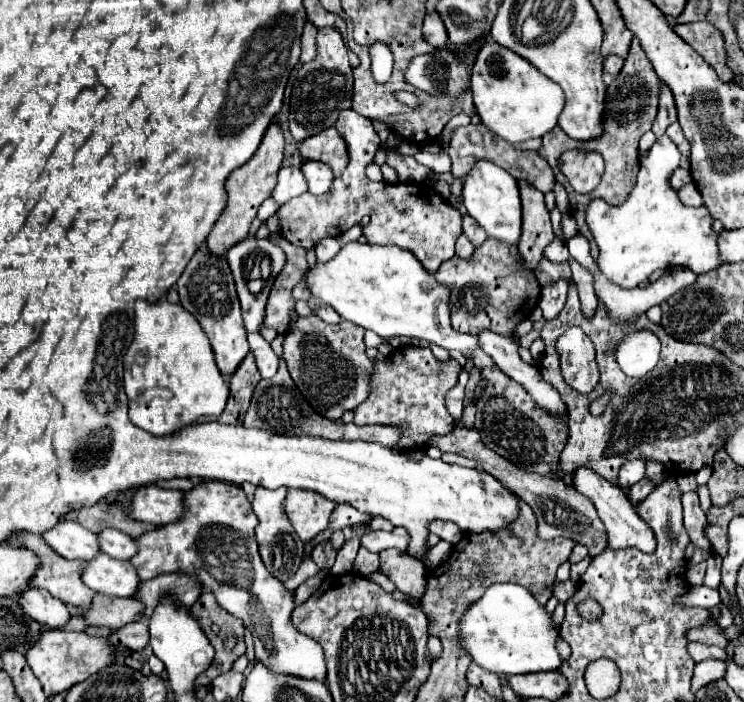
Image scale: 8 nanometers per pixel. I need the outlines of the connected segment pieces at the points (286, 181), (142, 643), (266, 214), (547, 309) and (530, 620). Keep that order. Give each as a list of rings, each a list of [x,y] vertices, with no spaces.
[[[289,166],[289,168],[281,168],[279,170],[279,180],[277,186],[273,190],[273,198],[279,204],[289,202],[295,196],[301,196],[307,192],[307,184],[305,184],[305,176],[301,172],[299,166]]]
[[[149,618],[127,624],[127,626],[119,628],[113,636],[109,636],[109,642],[117,648],[143,650],[149,644],[149,628],[147,626],[149,626]]]
[[[267,198],[267,200],[259,206],[259,214],[257,214],[257,218],[259,218],[261,222],[265,222],[265,220],[271,218],[277,210],[279,210],[279,204],[277,204],[273,198]]]
[[[557,280],[557,282],[543,288],[543,294],[539,298],[539,306],[543,310],[545,320],[551,320],[561,312],[561,308],[565,306],[565,300],[567,300],[569,284],[571,284],[569,280]]]
[[[501,582],[491,584],[483,598],[461,618],[461,644],[475,664],[495,674],[533,674],[557,670],[565,662],[557,652],[557,638],[561,636],[553,616],[541,606],[531,592],[519,584]]]

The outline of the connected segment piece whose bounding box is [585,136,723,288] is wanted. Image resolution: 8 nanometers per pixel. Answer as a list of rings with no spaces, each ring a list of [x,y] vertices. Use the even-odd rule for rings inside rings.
[[[667,136],[657,138],[657,142],[649,150],[647,158],[641,160],[637,186],[633,188],[633,192],[625,200],[625,204],[607,206],[605,200],[595,198],[587,206],[587,214],[585,214],[587,226],[599,246],[597,264],[599,264],[601,272],[611,282],[615,282],[623,288],[635,288],[637,284],[645,282],[649,278],[649,274],[653,274],[655,270],[661,270],[661,268],[685,266],[685,268],[693,270],[695,274],[705,274],[705,272],[711,272],[713,268],[719,268],[723,264],[723,260],[717,252],[717,236],[719,234],[713,230],[713,218],[711,218],[709,210],[705,206],[699,206],[699,208],[685,206],[679,200],[677,192],[669,186],[669,176],[679,166],[679,158],[681,158],[681,154],[679,154],[677,146],[673,144],[673,140],[669,140]]]

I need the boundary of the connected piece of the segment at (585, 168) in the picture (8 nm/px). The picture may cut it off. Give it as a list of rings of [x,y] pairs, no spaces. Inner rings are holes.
[[[569,150],[559,156],[557,164],[573,190],[579,194],[591,192],[601,182],[603,158],[597,152],[585,154],[583,150]]]

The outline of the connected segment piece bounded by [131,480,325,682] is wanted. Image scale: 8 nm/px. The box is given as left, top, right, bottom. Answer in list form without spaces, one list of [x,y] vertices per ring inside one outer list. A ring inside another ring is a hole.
[[[203,482],[195,486],[191,492],[185,492],[185,516],[173,524],[167,524],[155,532],[145,532],[137,542],[139,552],[131,558],[131,564],[137,568],[141,580],[151,580],[165,572],[189,572],[189,576],[197,578],[205,592],[215,594],[217,602],[231,612],[233,616],[241,618],[243,624],[253,632],[255,638],[255,660],[261,660],[269,670],[287,676],[303,676],[305,680],[321,680],[325,682],[325,656],[323,648],[309,636],[297,632],[291,624],[293,612],[293,596],[285,590],[285,586],[273,578],[261,556],[257,552],[255,542],[255,512],[251,502],[247,500],[241,486],[225,484],[225,482]]]

